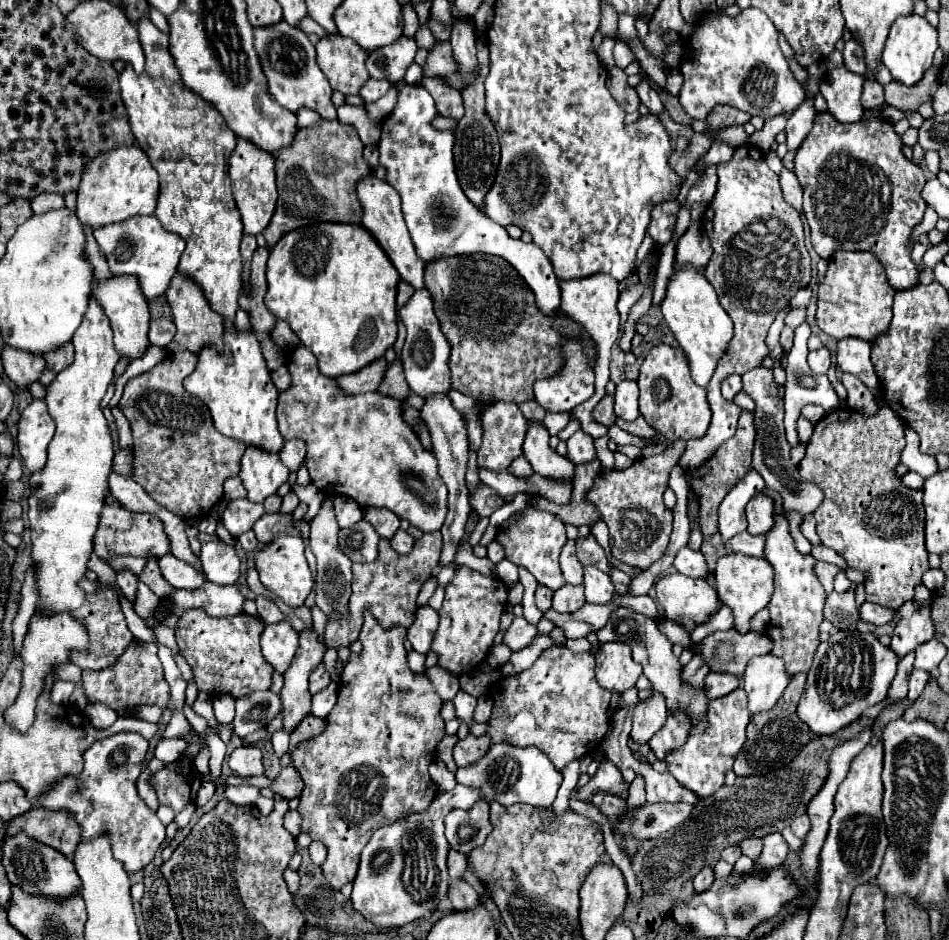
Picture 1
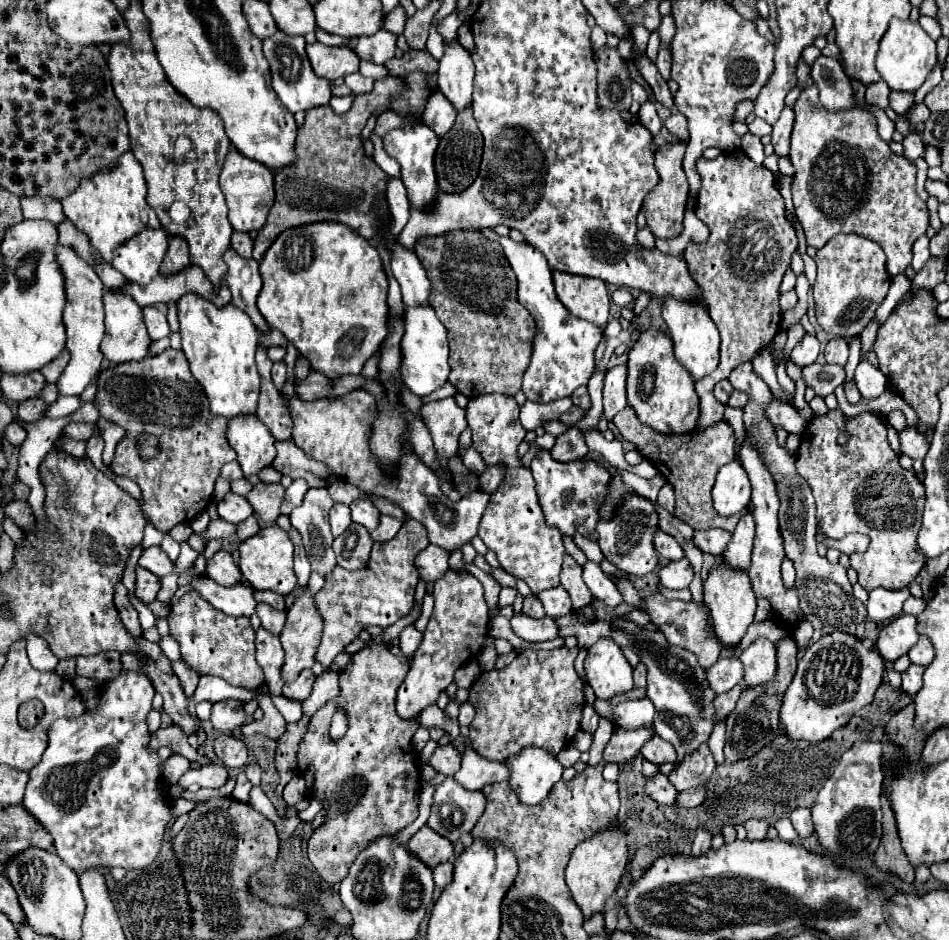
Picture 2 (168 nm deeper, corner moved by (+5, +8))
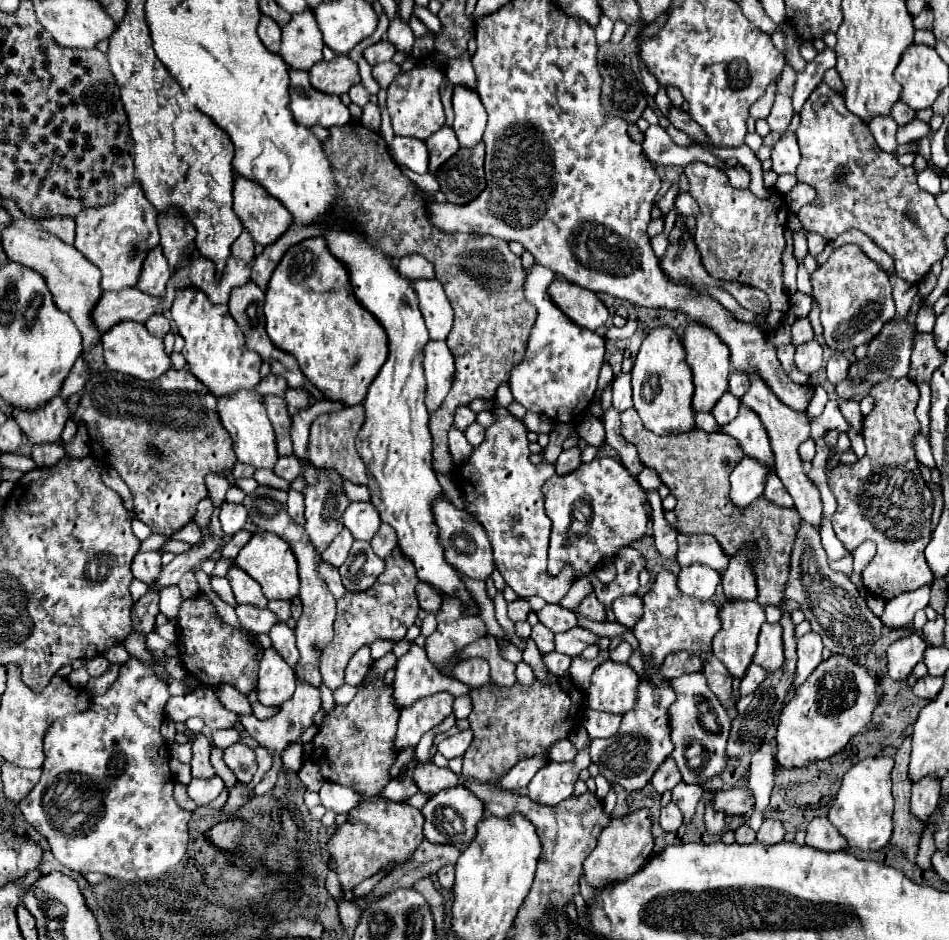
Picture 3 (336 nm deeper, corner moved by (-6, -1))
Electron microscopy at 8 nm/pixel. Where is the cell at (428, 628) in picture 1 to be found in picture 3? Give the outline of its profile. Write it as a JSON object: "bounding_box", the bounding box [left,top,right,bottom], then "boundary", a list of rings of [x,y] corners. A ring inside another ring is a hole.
{"bounding_box":[391,644,471,710],"boundary":[[[413,644],[411,650],[397,660],[391,688],[393,704],[399,710],[435,692],[449,692],[453,696],[463,696],[471,692],[471,688],[467,688],[459,680],[449,680],[447,676],[441,676],[441,672],[437,672],[437,668],[429,662],[425,650],[417,644]]]}

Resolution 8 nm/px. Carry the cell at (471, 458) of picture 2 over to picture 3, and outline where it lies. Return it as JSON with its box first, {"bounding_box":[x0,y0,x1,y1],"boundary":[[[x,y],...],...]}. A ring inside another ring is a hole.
{"bounding_box":[449,424,473,464],"boundary":[[[451,424],[451,428],[449,428],[449,452],[455,460],[455,464],[463,464],[471,456],[471,450],[473,450],[473,446],[467,442],[463,432],[459,432],[459,428],[455,428],[455,424]]]}

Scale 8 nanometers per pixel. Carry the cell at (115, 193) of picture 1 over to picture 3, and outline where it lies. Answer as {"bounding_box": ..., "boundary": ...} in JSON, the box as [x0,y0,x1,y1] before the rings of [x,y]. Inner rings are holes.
{"bounding_box":[73,184,159,290],"boundary":[[[131,184],[131,188],[125,188],[113,204],[87,208],[75,218],[77,238],[73,246],[101,270],[103,290],[123,290],[137,284],[147,252],[159,244],[157,214],[159,212],[155,212],[153,204],[145,198],[141,186]]]}

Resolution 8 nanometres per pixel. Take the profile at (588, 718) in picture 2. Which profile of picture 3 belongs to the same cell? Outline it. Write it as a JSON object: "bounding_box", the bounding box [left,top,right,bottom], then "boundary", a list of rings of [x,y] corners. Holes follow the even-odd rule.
{"bounding_box":[527,745,591,806],"boundary":[[[589,745],[571,762],[549,762],[543,766],[527,786],[527,796],[533,802],[555,806],[573,794],[579,772],[591,764]]]}

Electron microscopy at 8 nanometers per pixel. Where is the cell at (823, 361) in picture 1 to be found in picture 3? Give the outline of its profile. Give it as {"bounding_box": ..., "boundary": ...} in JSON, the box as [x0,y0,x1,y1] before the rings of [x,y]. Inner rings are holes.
{"bounding_box":[795,340,823,374],"boundary":[[[817,340],[805,342],[795,348],[795,366],[801,372],[813,374],[821,368],[821,362],[823,362],[823,348],[817,344]]]}

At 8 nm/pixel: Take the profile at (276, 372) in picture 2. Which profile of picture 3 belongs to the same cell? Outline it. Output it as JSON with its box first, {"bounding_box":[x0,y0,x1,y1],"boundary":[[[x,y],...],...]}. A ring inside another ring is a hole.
{"bounding_box":[259,374,287,396],"boundary":[[[267,374],[261,378],[259,382],[259,394],[261,396],[283,396],[287,390],[287,382],[283,376],[275,376],[275,374]]]}

